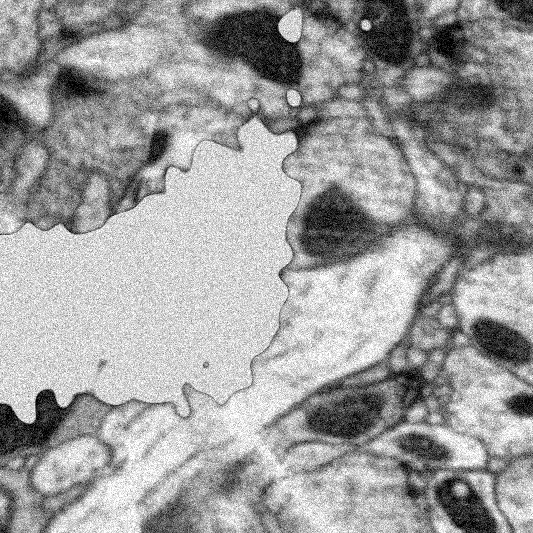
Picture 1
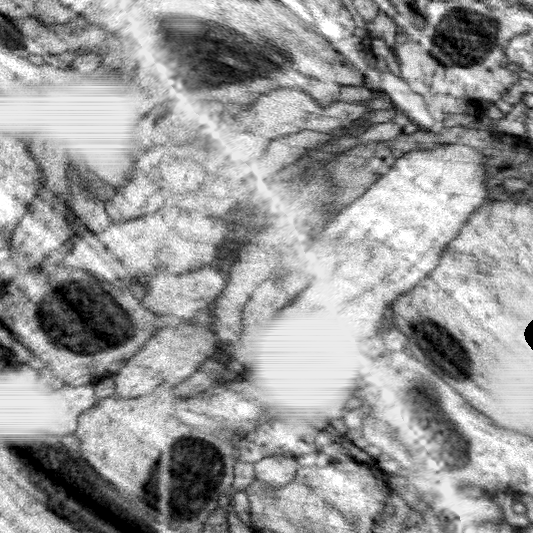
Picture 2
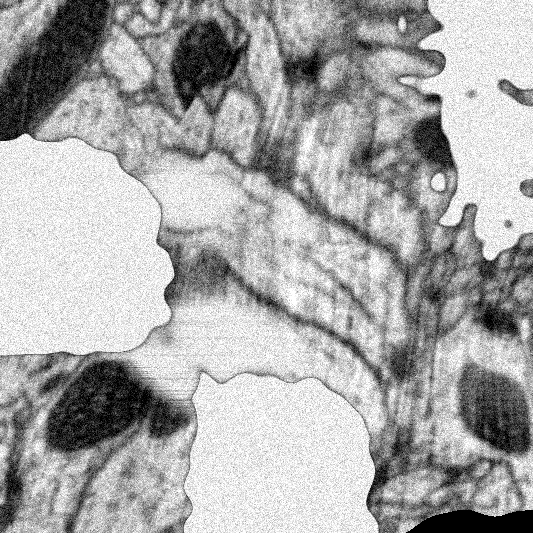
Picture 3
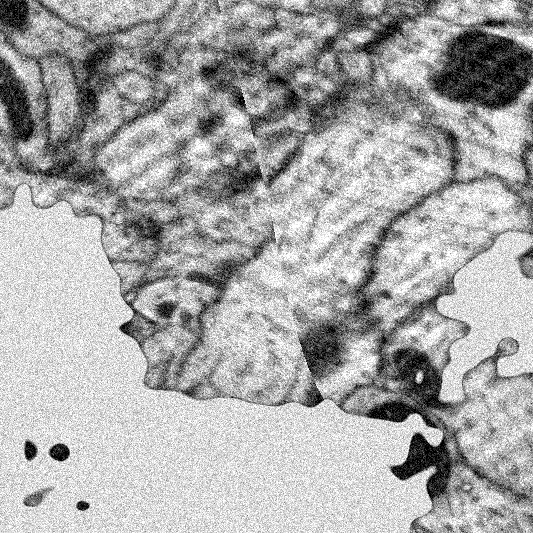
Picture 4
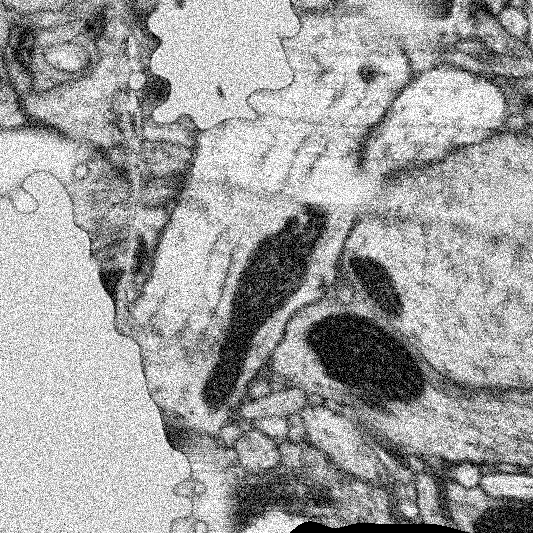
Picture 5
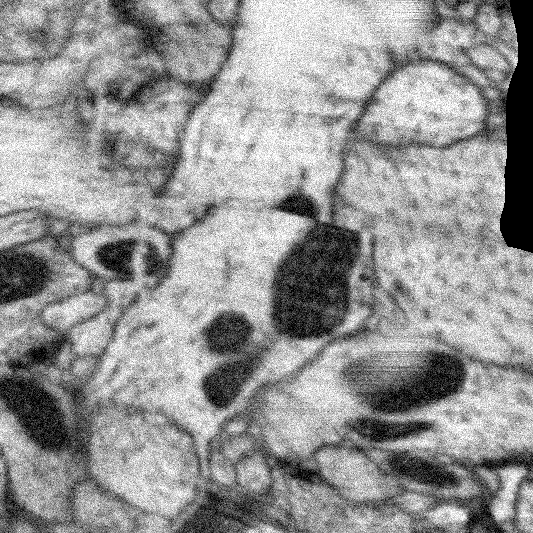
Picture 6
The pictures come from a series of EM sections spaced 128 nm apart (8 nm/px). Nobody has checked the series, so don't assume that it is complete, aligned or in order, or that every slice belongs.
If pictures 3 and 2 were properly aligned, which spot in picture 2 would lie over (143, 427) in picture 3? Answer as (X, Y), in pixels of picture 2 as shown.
(454, 377)

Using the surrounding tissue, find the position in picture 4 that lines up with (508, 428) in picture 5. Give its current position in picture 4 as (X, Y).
(512, 518)

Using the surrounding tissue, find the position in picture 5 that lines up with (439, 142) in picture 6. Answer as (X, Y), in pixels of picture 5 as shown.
(473, 134)

